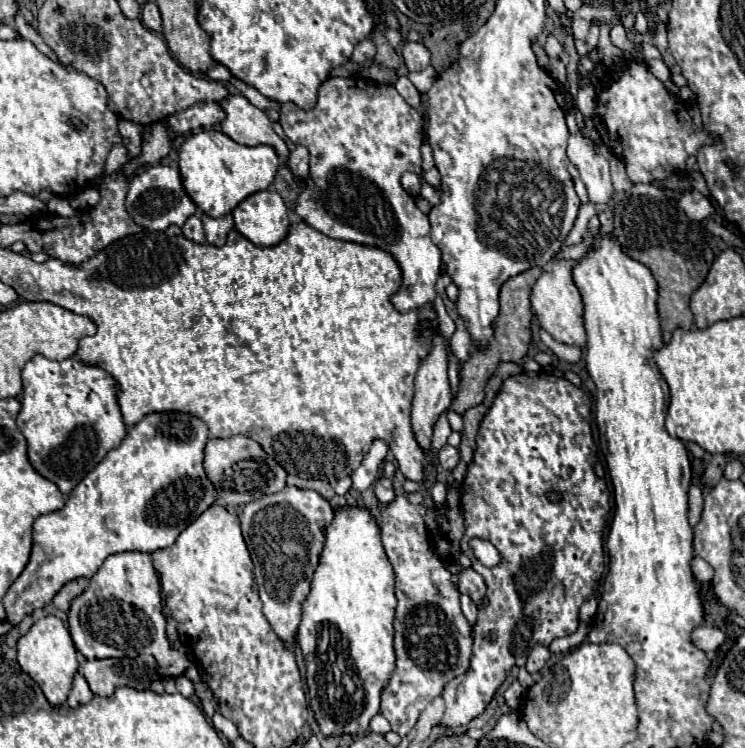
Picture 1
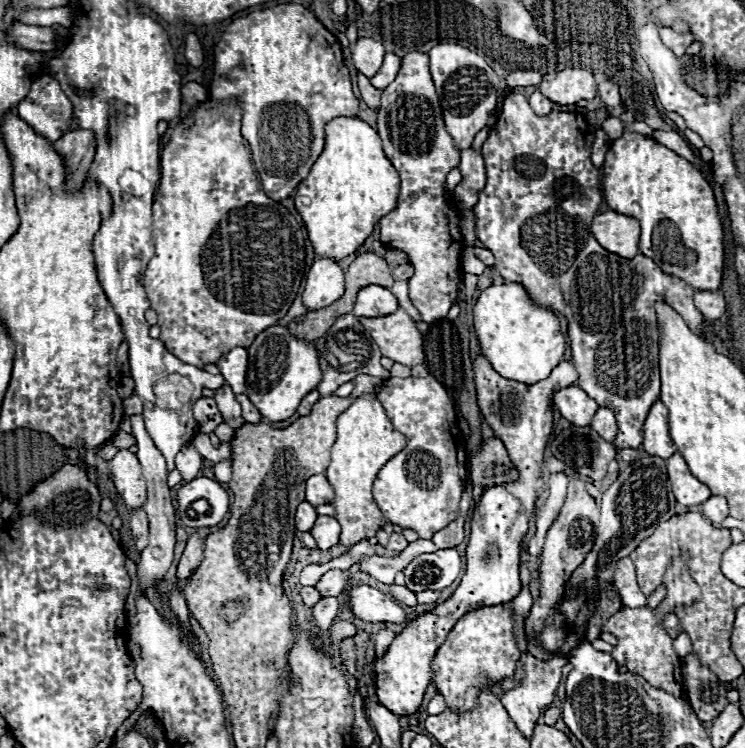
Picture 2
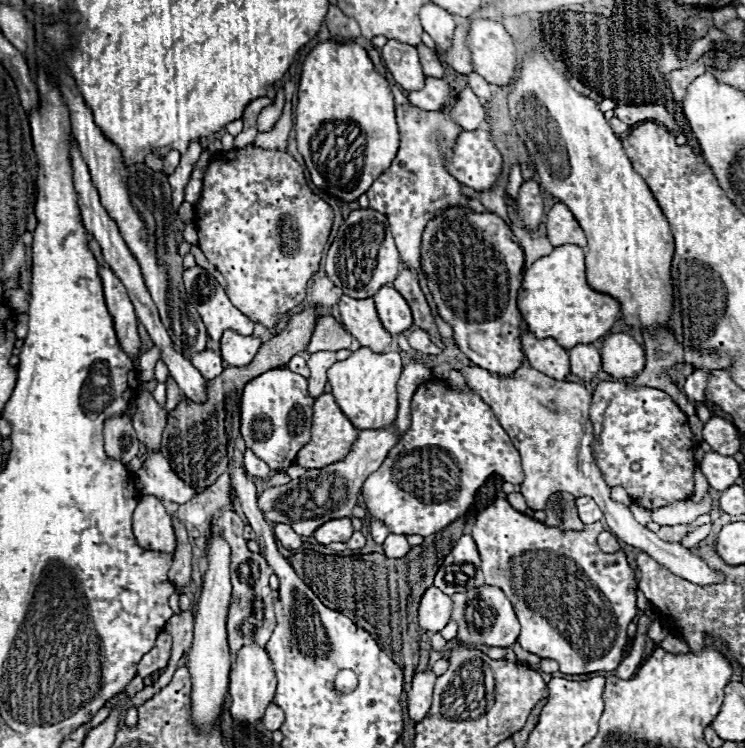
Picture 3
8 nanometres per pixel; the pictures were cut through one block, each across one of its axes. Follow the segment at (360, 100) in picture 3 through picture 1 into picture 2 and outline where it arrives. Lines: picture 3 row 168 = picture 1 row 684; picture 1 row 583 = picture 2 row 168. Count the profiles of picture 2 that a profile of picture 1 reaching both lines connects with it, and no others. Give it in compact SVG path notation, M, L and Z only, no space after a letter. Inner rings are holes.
M338 116L326 124L326 146L296 192L294 204L308 230L316 256L342 260L354 254L382 216L398 202L400 178L382 152L378 132L358 118Z

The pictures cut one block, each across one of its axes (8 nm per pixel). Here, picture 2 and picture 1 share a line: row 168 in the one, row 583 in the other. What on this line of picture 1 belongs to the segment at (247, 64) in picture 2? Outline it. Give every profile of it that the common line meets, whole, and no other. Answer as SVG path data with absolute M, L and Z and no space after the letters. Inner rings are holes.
M286 486L282 492L248 502L240 510L242 534L254 562L254 580L264 602L264 616L288 648L294 644L302 620L302 602L310 592L312 574L324 544L322 530L332 520L332 514L326 498L314 490L300 490L296 486Z

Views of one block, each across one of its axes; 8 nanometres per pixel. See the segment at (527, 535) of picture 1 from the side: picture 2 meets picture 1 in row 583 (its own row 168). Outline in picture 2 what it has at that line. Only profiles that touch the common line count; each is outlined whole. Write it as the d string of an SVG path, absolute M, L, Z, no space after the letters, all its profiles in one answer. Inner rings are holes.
M516 92L516 94L510 94L504 98L502 102L502 112L496 120L496 124L492 126L490 130L490 136L488 140L482 144L482 156L484 156L484 166L486 166L486 186L484 190L480 192L480 198L476 202L476 206L472 208L474 216L476 216L476 236L478 240L484 244L484 248L488 248L496 262L494 262L494 270L500 278L508 280L508 282L518 282L526 288L530 300L536 304L536 306L542 306L542 308L550 308L552 312L562 312L568 320L568 338L570 338L570 348L572 348L572 360L574 360L574 366L578 370L578 386L584 388L584 392L588 392L588 396L592 396L600 406L604 408L612 408L612 412L616 414L616 420L618 420L618 426L620 426L620 434L616 436L614 440L614 446L616 448L638 448L642 444L642 426L644 426L644 420L652 408L652 404L660 398L660 368L658 368L658 352L660 352L660 324L658 324L658 318L656 318L656 312L654 312L654 304L656 302L666 302L668 306L672 306L674 310L678 310L680 316L686 316L686 324L690 324L692 330L696 330L696 334L704 336L704 338L712 338L712 336L718 336L720 340L726 340L728 338L728 330L726 326L716 326L712 320L706 320L698 308L694 306L694 288L676 278L676 276L670 276L670 274L664 274L652 258L646 258L644 254L638 254L636 258L622 258L622 256L616 256L608 250L604 250L596 238L592 236L590 232L590 224L592 224L592 218L598 214L598 208L602 204L602 186L600 186L600 170L592 166L592 160L590 160L590 148L592 148L592 140L594 140L594 130L590 128L590 124L586 122L586 118L582 114L572 114L572 112L550 112L548 116L538 116L534 114L534 110L530 108L530 102L524 94Z

